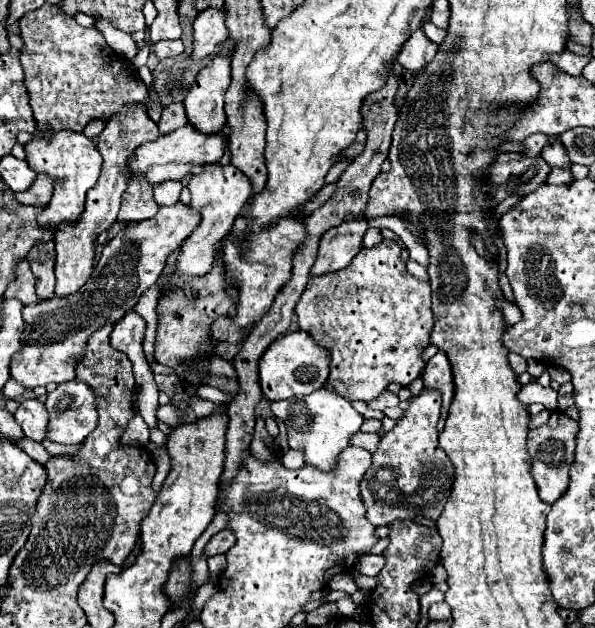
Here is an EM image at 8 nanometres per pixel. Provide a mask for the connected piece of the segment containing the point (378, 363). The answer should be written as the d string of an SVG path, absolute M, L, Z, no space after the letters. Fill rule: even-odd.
M382 241L380 245L372 247L372 249L362 249L360 255L356 255L356 259L344 269L340 271L340 275L324 275L324 279L310 279L310 283L306 285L306 291L302 293L298 305L296 305L296 315L298 315L298 323L300 323L300 329L310 333L312 339L328 349L330 353L330 375L328 375L328 381L326 385L336 389L342 397L348 397L348 401L370 401L374 397L378 397L386 387L388 383L400 383L400 385L410 385L424 369L424 361L422 361L422 349L428 347L430 343L430 331L432 331L432 311L430 311L430 285L424 283L424 281L416 281L416 285L410 281L414 279L408 271L406 271L406 265L400 261L400 245L396 241Z

